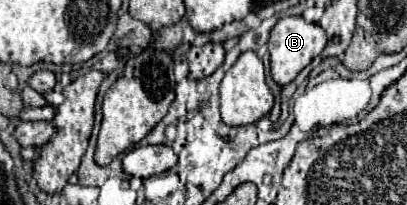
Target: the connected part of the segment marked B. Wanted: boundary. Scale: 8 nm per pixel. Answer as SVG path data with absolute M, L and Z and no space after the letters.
M282 17L282 19L278 19L278 23L270 31L270 39L268 39L272 79L280 87L288 85L312 61L314 55L322 53L322 49L326 47L326 43L328 43L328 37L326 37L326 33L322 31L320 25L306 23L302 17Z

